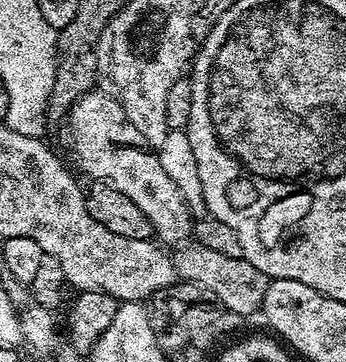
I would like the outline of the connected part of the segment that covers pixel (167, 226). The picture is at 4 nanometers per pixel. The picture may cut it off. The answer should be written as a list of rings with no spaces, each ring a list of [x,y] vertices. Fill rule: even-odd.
[[[92,90],[80,96],[72,104],[70,112],[65,117],[67,148],[71,151],[76,166],[85,175],[92,176],[90,178],[92,181],[108,184],[121,190],[121,194],[125,194],[125,198],[129,198],[129,202],[135,203],[137,210],[141,210],[141,214],[145,214],[145,218],[151,223],[152,233],[156,237],[160,236],[158,239],[164,245],[175,246],[186,241],[192,235],[193,215],[190,206],[186,204],[177,185],[165,174],[164,167],[159,161],[158,151],[149,147],[143,135],[137,131],[137,126],[133,126],[133,122],[129,122],[129,118],[125,118],[125,110],[120,106],[118,100],[114,95],[107,93],[106,96],[105,93],[99,91]]]

